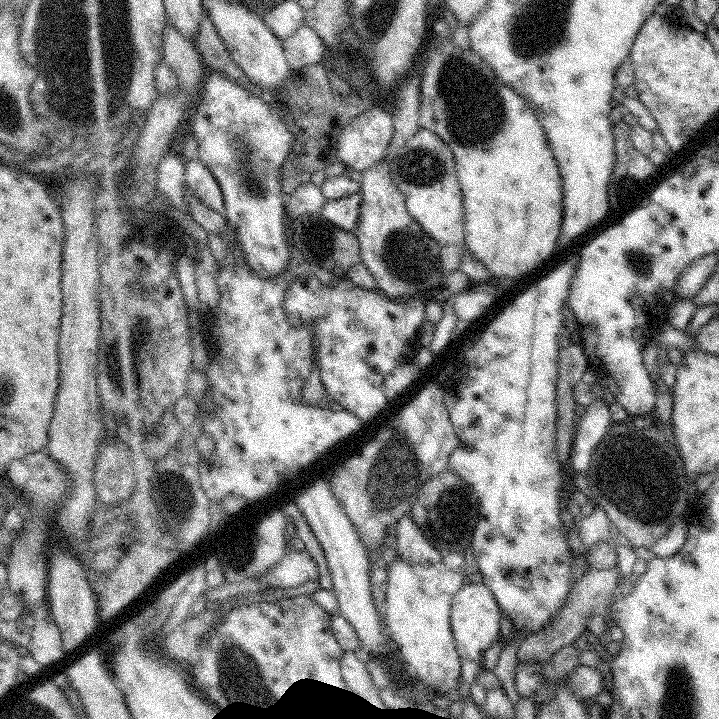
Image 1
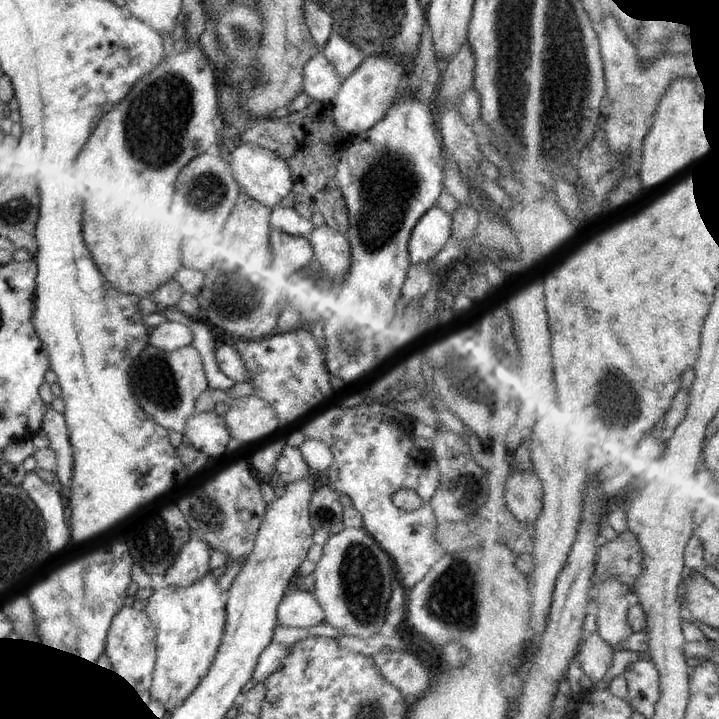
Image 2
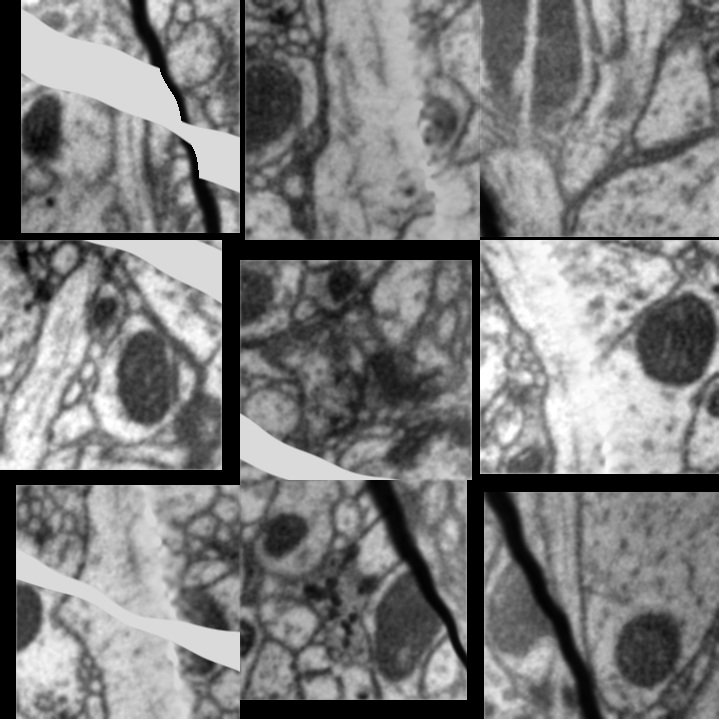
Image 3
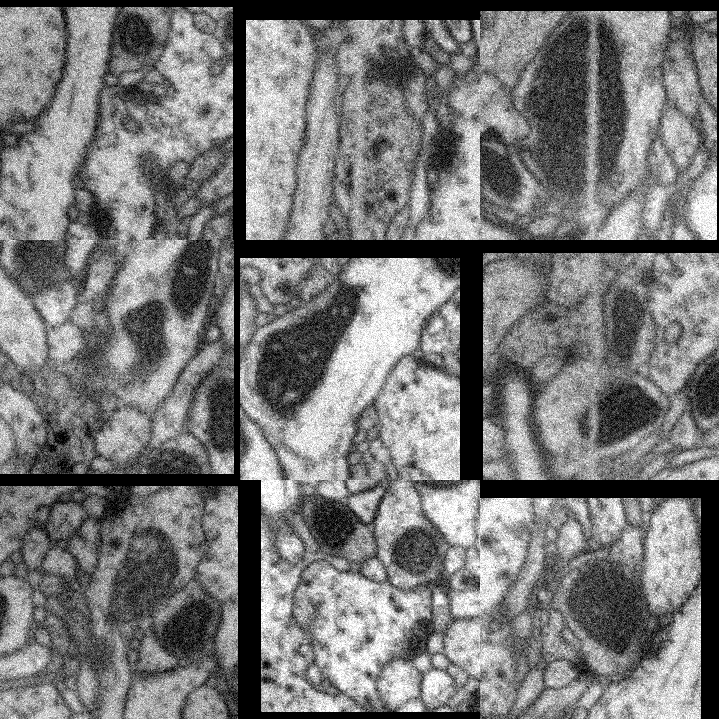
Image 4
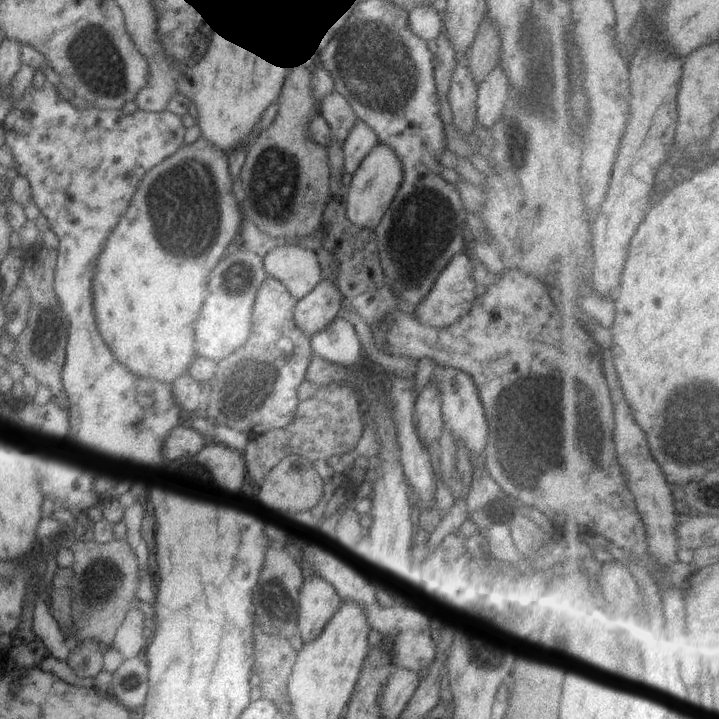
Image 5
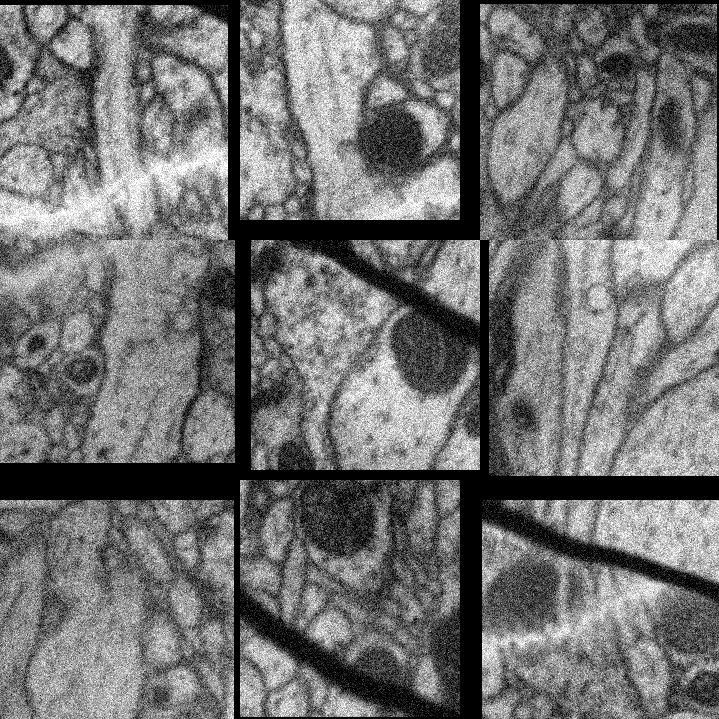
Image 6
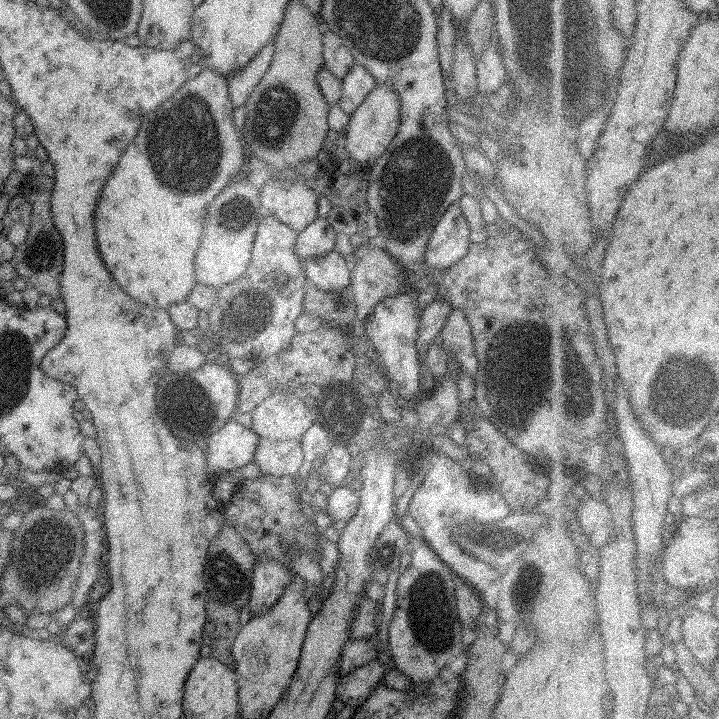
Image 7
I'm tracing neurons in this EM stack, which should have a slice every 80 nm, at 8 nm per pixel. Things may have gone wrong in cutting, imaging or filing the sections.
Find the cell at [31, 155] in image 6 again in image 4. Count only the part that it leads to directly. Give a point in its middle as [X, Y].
[399, 682]

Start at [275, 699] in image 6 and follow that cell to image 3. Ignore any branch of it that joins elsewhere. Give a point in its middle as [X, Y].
[315, 658]

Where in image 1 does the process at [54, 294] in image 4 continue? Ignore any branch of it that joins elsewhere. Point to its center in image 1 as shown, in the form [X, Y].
[288, 15]

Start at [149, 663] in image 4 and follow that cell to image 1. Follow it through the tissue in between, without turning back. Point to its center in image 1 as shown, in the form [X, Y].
[414, 548]

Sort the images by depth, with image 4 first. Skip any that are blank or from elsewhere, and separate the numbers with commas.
4, 1, 2, 3, 7, 5, 6

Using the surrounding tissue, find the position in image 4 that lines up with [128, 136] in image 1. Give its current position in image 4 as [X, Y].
[616, 194]

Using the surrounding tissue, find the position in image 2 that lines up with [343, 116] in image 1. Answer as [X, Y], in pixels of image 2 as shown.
[287, 146]

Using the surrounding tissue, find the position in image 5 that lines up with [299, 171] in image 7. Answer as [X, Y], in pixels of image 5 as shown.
[305, 231]

